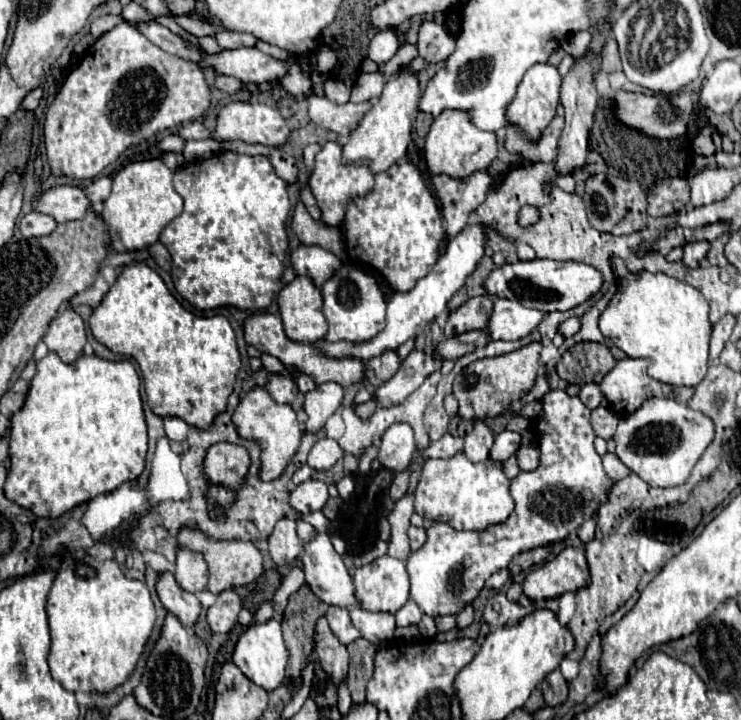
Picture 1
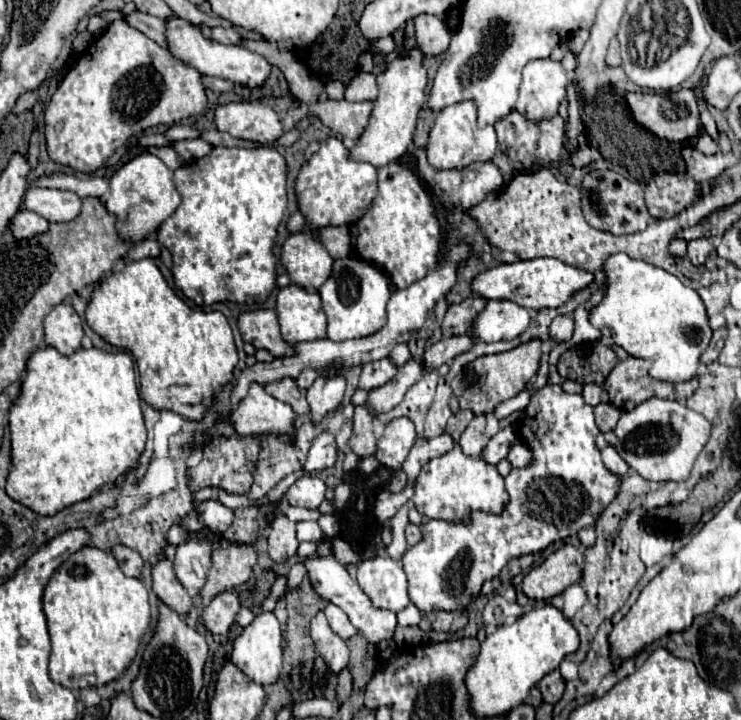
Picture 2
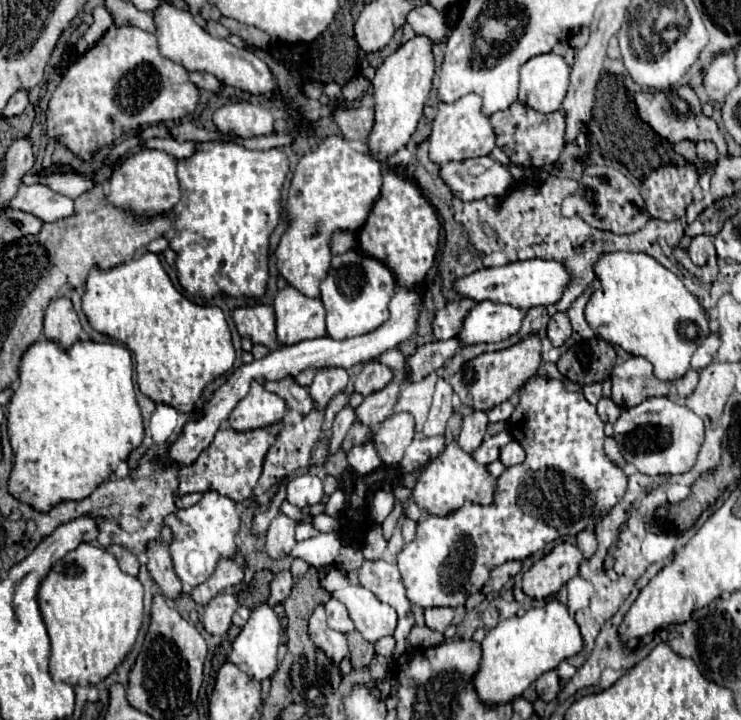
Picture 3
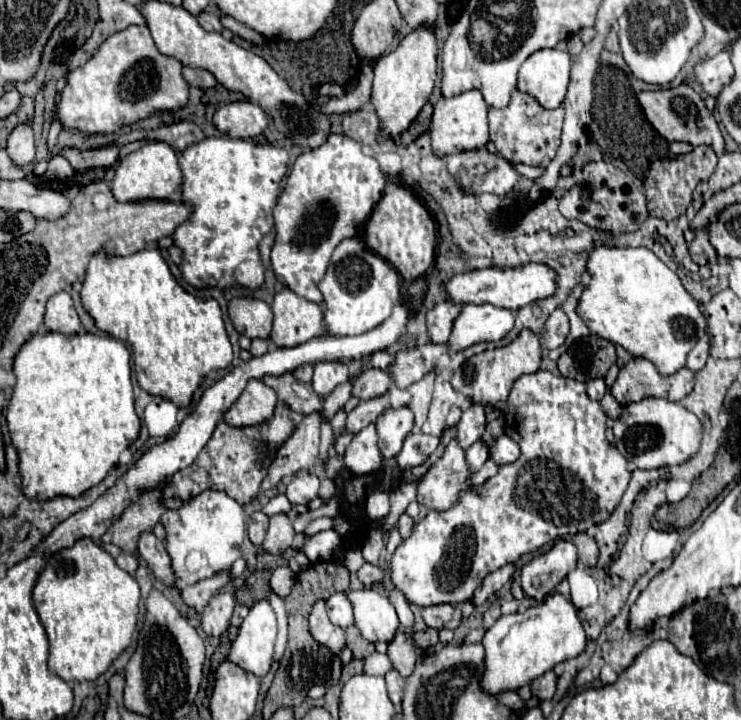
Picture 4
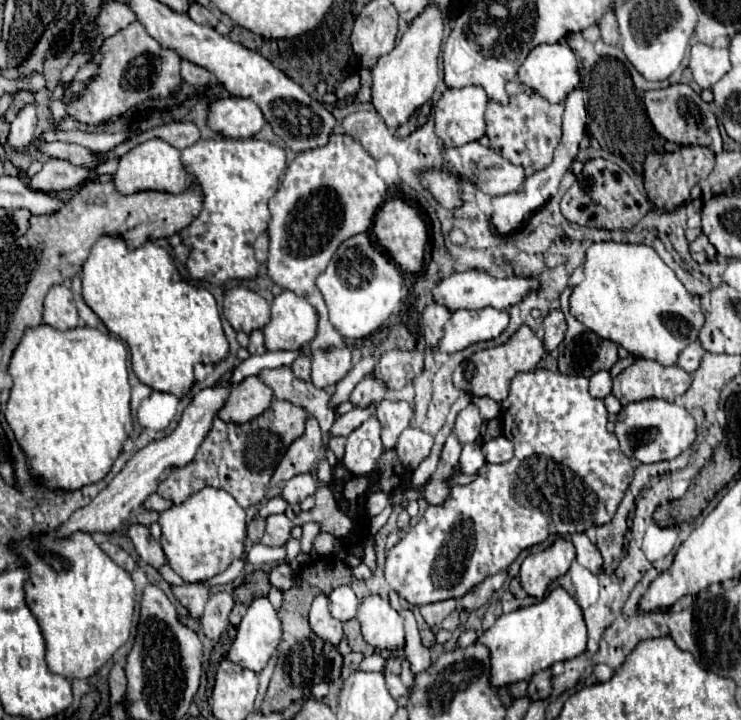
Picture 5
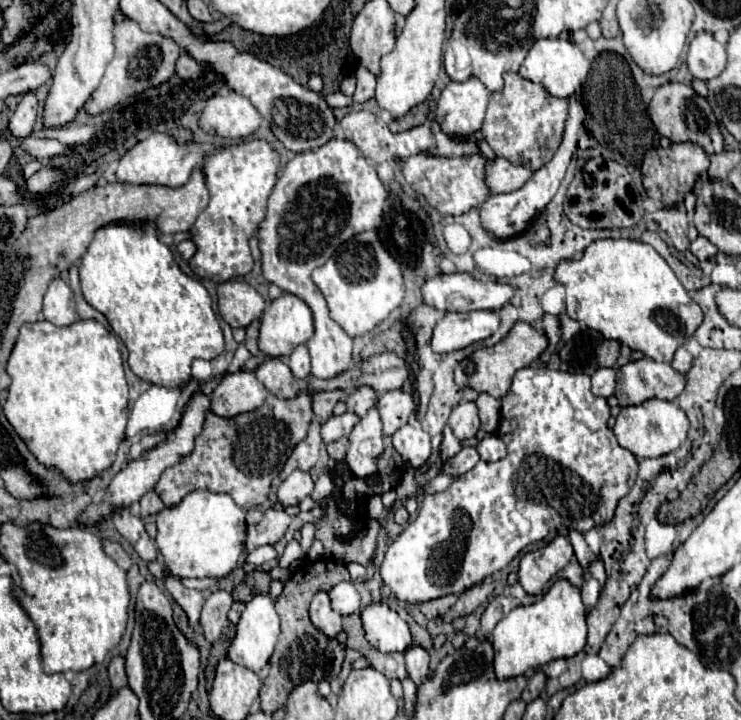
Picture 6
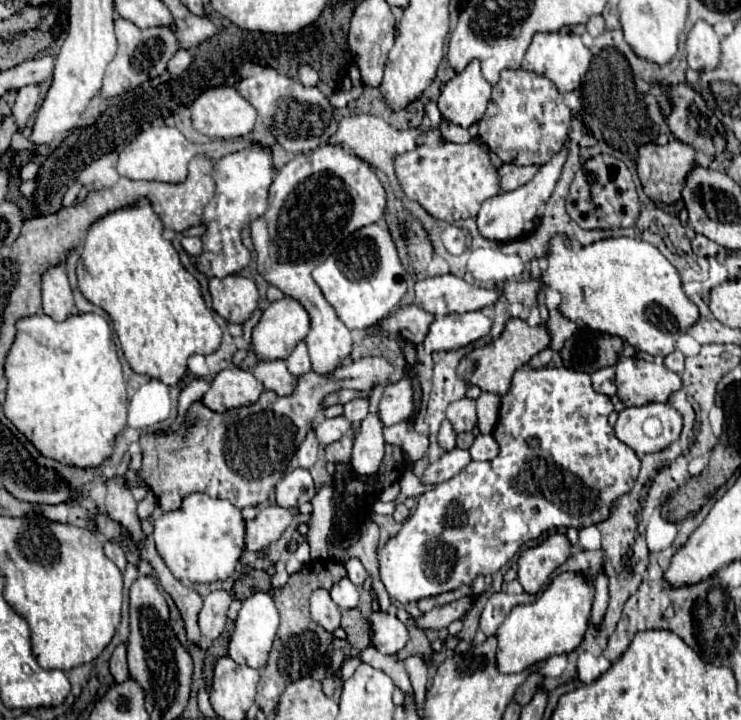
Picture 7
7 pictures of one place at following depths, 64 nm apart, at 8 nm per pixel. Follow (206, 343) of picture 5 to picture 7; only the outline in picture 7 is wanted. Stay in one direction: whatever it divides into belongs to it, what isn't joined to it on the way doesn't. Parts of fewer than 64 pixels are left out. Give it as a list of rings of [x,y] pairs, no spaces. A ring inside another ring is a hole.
[[[140,200],[136,206],[122,208],[122,210],[114,212],[114,214],[108,214],[108,216],[102,218],[102,220],[96,220],[96,222],[90,226],[88,234],[86,234],[86,240],[84,240],[84,246],[82,246],[82,254],[80,254],[80,262],[78,262],[78,270],[76,270],[76,272],[78,272],[78,288],[82,290],[84,298],[86,298],[88,302],[100,306],[100,308],[110,316],[110,320],[112,320],[112,324],[114,324],[114,330],[116,330],[116,334],[120,336],[120,346],[122,346],[122,350],[124,350],[124,356],[126,356],[126,360],[128,360],[128,364],[130,364],[130,368],[132,368],[134,372],[144,374],[144,376],[150,376],[150,378],[156,378],[156,380],[160,380],[160,382],[166,382],[168,378],[182,380],[184,374],[186,374],[188,358],[190,358],[192,354],[202,354],[202,356],[206,356],[206,354],[214,354],[214,352],[220,348],[222,330],[220,330],[220,326],[216,324],[212,312],[208,310],[208,306],[206,306],[206,302],[204,302],[200,284],[198,284],[198,280],[196,280],[190,272],[186,272],[186,270],[182,268],[180,258],[178,258],[178,252],[174,250],[174,246],[172,246],[168,240],[162,238],[162,222],[160,222],[160,218],[154,214],[154,210],[150,208],[148,200]]]

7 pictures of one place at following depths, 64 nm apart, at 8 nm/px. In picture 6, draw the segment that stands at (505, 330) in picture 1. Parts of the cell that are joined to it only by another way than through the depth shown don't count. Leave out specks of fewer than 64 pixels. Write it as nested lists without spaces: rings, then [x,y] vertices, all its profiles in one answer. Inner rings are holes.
[[[478,310],[478,312],[466,312],[466,314],[462,314],[462,312],[448,312],[440,320],[440,326],[436,326],[430,346],[432,346],[434,352],[448,354],[448,352],[466,348],[466,346],[470,346],[474,342],[480,342],[480,340],[492,336],[498,328],[500,328],[500,316],[494,310]]]

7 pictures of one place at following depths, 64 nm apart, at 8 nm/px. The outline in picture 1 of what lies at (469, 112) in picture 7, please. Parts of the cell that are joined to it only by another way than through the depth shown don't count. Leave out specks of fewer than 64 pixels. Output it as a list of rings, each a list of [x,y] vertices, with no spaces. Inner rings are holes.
[[[444,110],[444,114],[440,114],[430,126],[424,144],[424,156],[430,174],[446,174],[456,180],[464,180],[478,170],[486,170],[496,154],[496,134],[478,130],[470,122],[468,114],[460,114],[460,110]]]

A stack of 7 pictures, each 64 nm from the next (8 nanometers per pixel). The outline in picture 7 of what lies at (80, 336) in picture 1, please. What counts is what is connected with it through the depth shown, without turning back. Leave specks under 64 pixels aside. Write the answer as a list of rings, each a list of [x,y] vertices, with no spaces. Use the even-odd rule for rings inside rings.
[[[54,266],[44,274],[42,282],[42,308],[44,314],[48,314],[52,320],[62,322],[68,316],[76,314],[72,290],[68,284],[68,278],[64,274],[64,266]]]

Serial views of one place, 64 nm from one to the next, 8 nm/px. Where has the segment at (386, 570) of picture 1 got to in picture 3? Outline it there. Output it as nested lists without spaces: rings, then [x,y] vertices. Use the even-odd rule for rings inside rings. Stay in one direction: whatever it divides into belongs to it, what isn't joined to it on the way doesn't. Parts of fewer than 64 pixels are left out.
[[[366,560],[358,570],[358,578],[366,590],[370,590],[380,602],[392,606],[398,612],[398,616],[404,616],[410,610],[406,588],[394,562]]]

